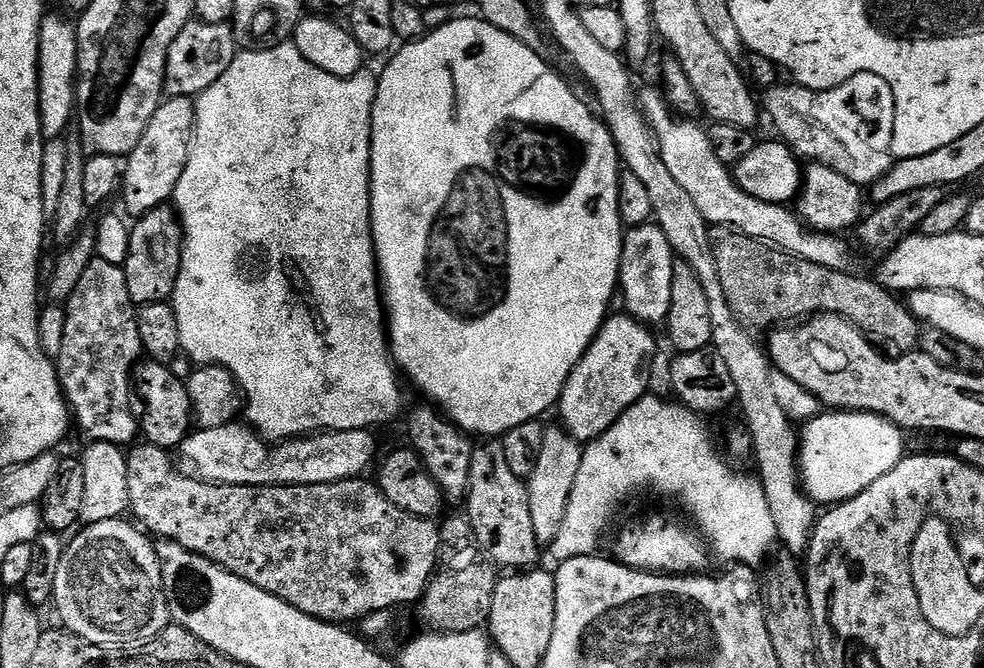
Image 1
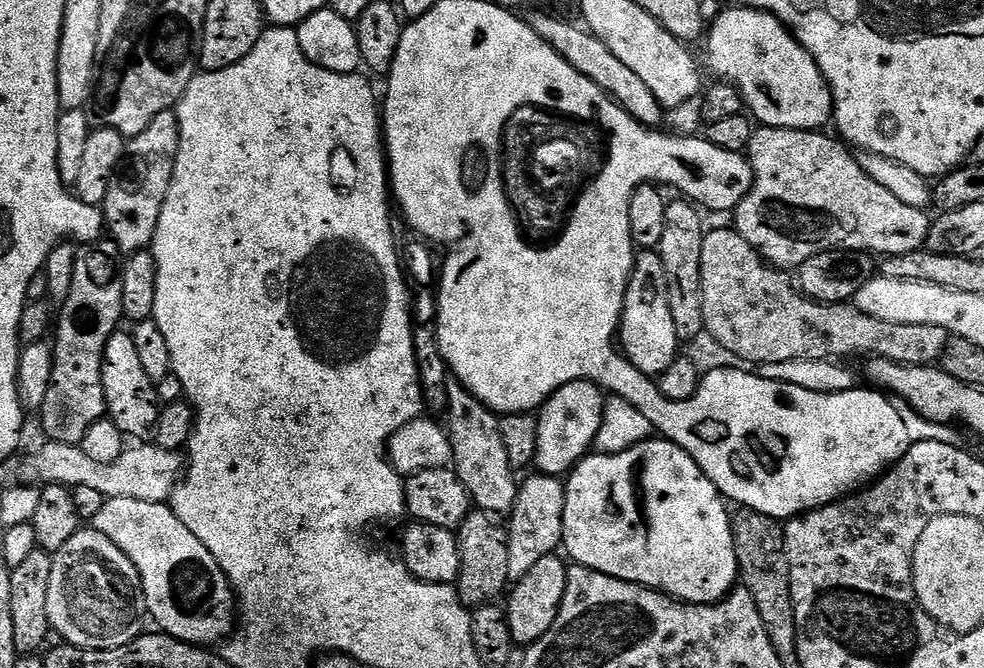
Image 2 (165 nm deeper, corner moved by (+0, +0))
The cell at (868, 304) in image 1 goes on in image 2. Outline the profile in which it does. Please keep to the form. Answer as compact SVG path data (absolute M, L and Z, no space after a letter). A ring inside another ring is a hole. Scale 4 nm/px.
M728 226L728 228L716 228L713 230L705 231L704 233L704 241L702 242L702 318L704 319L704 332L707 335L712 335L714 339L717 340L718 343L721 344L722 347L725 348L726 351L729 352L732 356L737 356L740 361L748 366L756 366L752 364L768 364L768 366L775 366L778 362L790 362L791 360L831 360L835 361L837 358L844 358L840 356L864 356L863 358L875 358L881 356L882 358L886 358L890 362L898 362L899 364L909 364L910 366L932 366L939 361L941 354L944 352L944 347L947 346L950 333L946 330L942 330L942 326L898 326L897 324L891 324L890 322L878 322L878 318L870 318L870 314L862 314L856 307L854 307L851 303L846 304L819 304L816 300L811 300L809 296L805 296L803 292L800 291L799 287L794 283L793 277L789 275L787 271L781 270L779 268L772 267L771 264L768 263L767 260L761 256L760 252L753 244L750 242L746 242L746 238L742 238L742 234L738 234L736 232L735 227Z

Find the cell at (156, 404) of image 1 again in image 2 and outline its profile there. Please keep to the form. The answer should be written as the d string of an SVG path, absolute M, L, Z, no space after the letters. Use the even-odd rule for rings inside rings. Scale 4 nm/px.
M118 330L110 338L110 342L106 342L102 388L106 390L107 419L112 420L114 426L118 426L118 430L124 432L125 437L148 438L155 433L162 405L156 396L156 384L143 369L142 362L138 358L138 350L134 350L131 331Z

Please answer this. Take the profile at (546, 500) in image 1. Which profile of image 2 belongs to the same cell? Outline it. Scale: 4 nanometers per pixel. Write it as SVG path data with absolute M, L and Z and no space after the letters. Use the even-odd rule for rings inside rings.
M535 475L517 487L516 501L506 524L510 554L506 570L508 579L512 582L530 574L530 569L541 558L553 555L564 543L565 481L555 476Z

